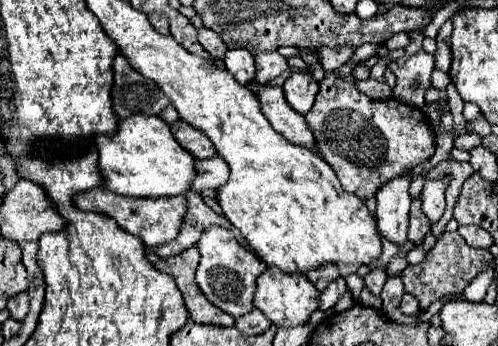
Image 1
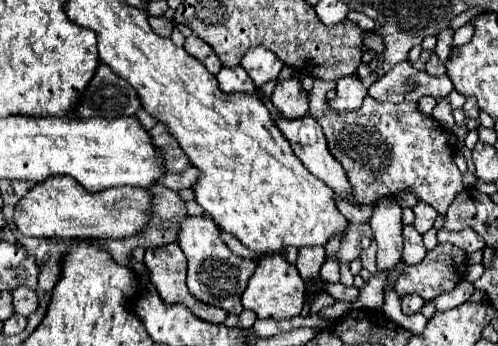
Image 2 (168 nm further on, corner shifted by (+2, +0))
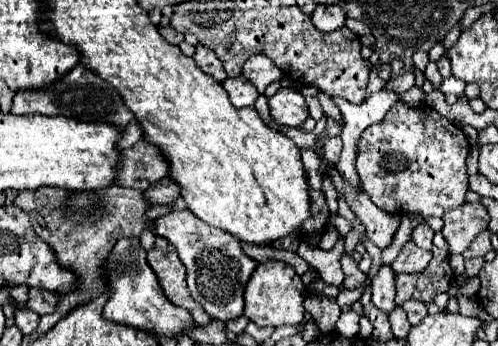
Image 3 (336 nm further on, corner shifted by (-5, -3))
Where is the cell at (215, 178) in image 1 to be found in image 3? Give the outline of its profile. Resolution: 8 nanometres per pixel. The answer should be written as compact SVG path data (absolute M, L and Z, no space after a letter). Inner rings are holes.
M164 177L160 183L152 185L146 191L146 199L152 205L168 205L172 201L176 201L180 197L180 187L176 185L176 181L172 181L170 177Z

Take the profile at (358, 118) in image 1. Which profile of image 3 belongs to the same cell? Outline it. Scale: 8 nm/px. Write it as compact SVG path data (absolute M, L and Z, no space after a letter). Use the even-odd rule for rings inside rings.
M394 105L386 117L370 125L358 141L356 171L364 191L392 215L416 213L422 217L444 217L444 213L466 203L468 173L466 157L470 143L460 127L432 107Z

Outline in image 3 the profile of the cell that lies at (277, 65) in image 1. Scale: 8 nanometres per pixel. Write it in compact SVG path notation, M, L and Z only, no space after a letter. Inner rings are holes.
M258 53L258 55L252 55L252 57L244 63L242 75L256 85L258 93L264 93L264 89L266 89L270 83L278 81L284 73L282 73L280 69L276 69L276 65L272 65L272 59L268 59L266 55Z

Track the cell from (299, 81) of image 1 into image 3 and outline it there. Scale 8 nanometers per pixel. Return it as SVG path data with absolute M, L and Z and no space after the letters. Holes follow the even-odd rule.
M292 87L280 89L274 97L270 97L268 103L274 121L286 127L300 127L310 115L304 95Z

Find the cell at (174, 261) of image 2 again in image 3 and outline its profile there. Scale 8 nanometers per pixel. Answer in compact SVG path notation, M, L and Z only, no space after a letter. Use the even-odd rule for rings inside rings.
M156 237L156 245L148 251L148 265L154 269L166 297L174 305L188 309L194 321L200 325L214 321L212 317L208 317L208 313L204 313L204 309L200 309L200 305L196 305L196 301L190 299L186 287L186 269L176 249L172 249L172 243L168 243L164 237Z

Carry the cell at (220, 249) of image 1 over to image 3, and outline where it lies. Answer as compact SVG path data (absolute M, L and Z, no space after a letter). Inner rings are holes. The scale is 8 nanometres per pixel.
M172 211L164 217L156 219L156 235L166 237L178 251L178 257L186 265L188 271L188 289L194 301L198 301L206 313L214 319L230 321L244 313L244 291L250 275L258 267L248 255L242 253L240 241L230 233L216 229L190 211Z

